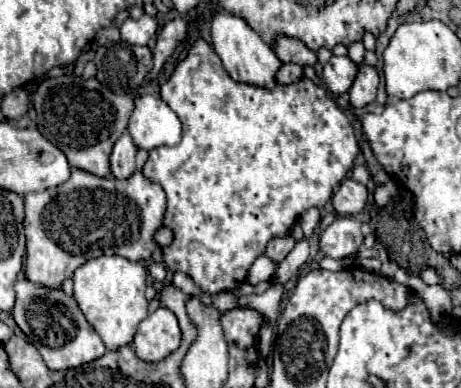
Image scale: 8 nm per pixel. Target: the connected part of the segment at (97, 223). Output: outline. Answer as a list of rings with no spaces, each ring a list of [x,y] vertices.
[[[72,168],[72,176],[56,186],[56,188],[48,188],[44,192],[32,192],[28,196],[24,196],[24,206],[26,206],[26,218],[24,218],[24,226],[26,226],[26,266],[24,266],[24,274],[26,274],[26,280],[38,284],[38,286],[46,286],[46,288],[60,288],[64,284],[66,278],[72,278],[76,268],[84,266],[88,260],[92,258],[98,258],[98,256],[124,256],[126,260],[132,260],[132,262],[142,262],[142,260],[150,260],[154,248],[156,248],[156,242],[154,242],[154,234],[164,226],[164,212],[166,212],[166,194],[162,190],[160,184],[148,180],[140,170],[136,170],[128,180],[120,180],[120,178],[100,178],[100,176],[94,176],[90,172],[84,172],[84,170],[78,170],[78,168]]]

